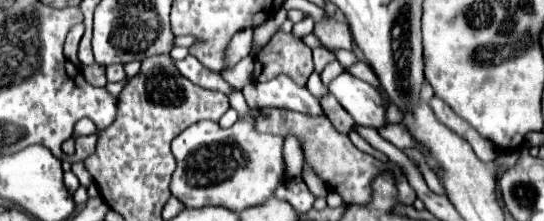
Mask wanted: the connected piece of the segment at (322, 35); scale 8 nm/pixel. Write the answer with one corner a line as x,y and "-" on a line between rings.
325,17
325,21
319,21
315,23
315,29
313,29
313,35
321,41
321,45
335,53
337,49
349,49
353,51
353,43
351,43
351,31
347,27
347,23
341,23
341,21
335,21
333,17

